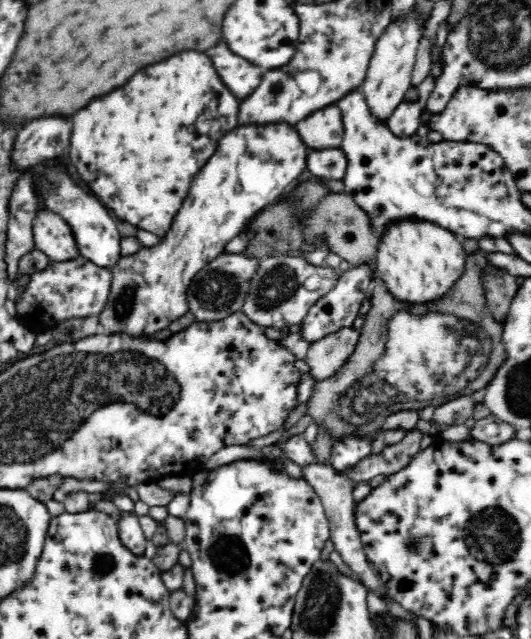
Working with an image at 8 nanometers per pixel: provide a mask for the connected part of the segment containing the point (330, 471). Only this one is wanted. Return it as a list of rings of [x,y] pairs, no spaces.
[[[331,461],[320,464],[313,463],[311,466],[302,467],[305,478],[309,486],[316,492],[316,496],[320,499],[325,515],[329,521],[329,539],[333,542],[335,549],[338,550],[343,562],[350,567],[354,574],[354,578],[364,583],[369,591],[373,591],[376,596],[385,599],[387,589],[381,580],[372,572],[367,556],[363,551],[363,544],[360,532],[357,526],[356,517],[356,498],[354,498],[354,490],[357,482],[349,478],[347,474],[343,474],[343,470],[334,469]]]

